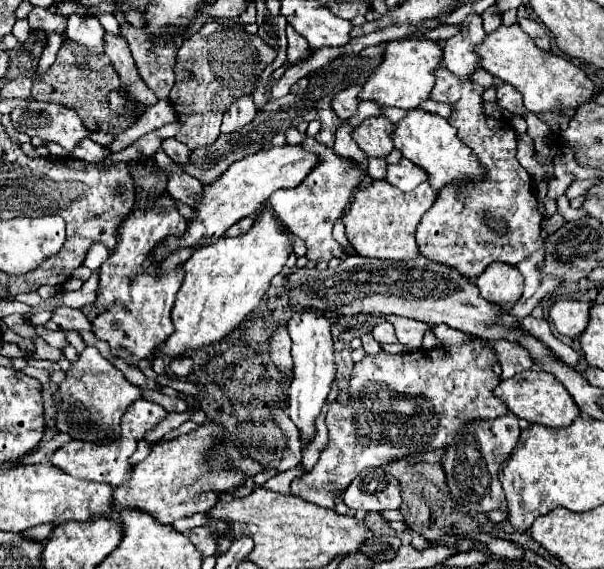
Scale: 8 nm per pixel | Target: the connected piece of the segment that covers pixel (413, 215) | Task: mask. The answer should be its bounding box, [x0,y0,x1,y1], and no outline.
[341,181,433,259]

